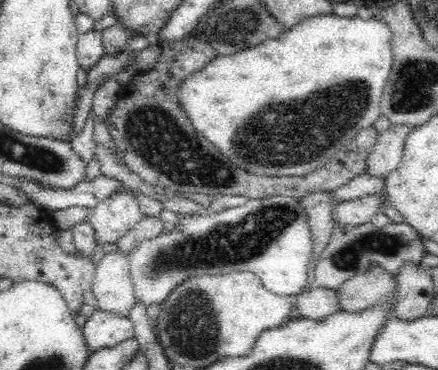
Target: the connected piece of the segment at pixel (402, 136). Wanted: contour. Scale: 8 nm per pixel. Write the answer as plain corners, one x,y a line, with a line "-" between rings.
398,124
380,133
367,156
364,172
385,182
400,164
404,143
411,129
408,125

